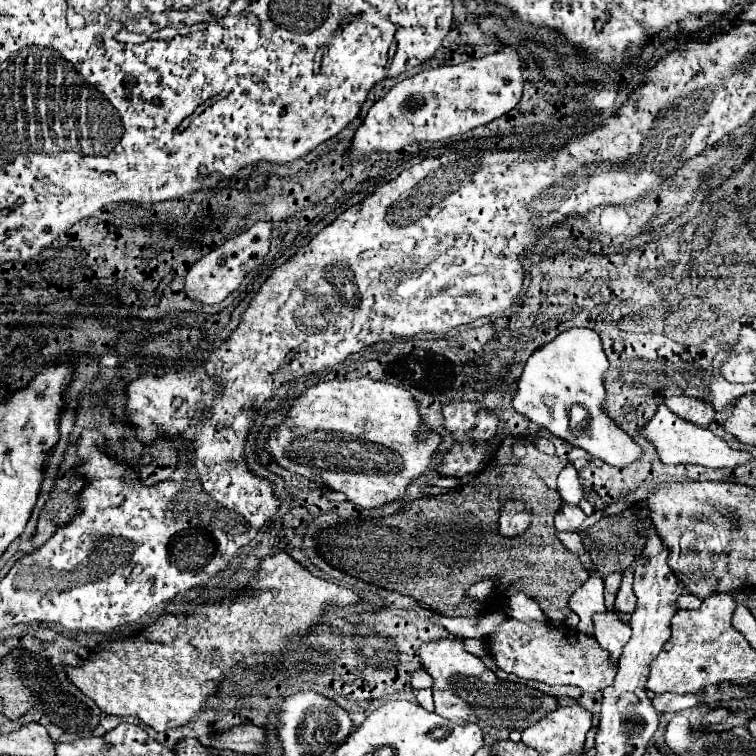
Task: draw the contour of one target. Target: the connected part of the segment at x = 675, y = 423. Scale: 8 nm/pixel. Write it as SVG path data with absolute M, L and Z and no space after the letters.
M660 404L656 414L646 422L646 426L640 430L640 434L654 446L658 458L664 464L700 464L708 468L736 468L738 464L746 464L750 460L750 454L732 450L724 440L720 440L716 434L712 434L706 428L698 428L696 424L682 420L674 412L666 408L666 404Z

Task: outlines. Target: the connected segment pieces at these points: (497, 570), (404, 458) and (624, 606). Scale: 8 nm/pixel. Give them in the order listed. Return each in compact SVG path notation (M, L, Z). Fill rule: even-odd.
M504 465L486 468L478 472L468 484L456 486L452 492L424 496L412 504L406 504L392 516L374 516L374 518L358 518L338 522L322 532L318 532L316 548L318 554L334 568L366 582L380 586L388 592L400 592L418 600L418 604L442 614L442 616L480 616L482 612L502 610L508 602L510 594L524 592L534 598L538 606L546 612L548 618L564 622L570 614L568 598L576 588L580 588L588 580L586 568L572 558L572 552L564 548L564 544L556 538L554 516L560 508L560 500L556 498L556 490L550 490L542 480L530 470L520 470L519 466ZM506 500L522 500L528 502L532 510L530 530L518 538L502 538L498 534L498 514L500 506ZM496 576L496 592L488 598L480 608L466 596L466 590L478 580Z
M372 378L356 380L324 380L298 392L290 404L288 416L268 432L264 450L282 468L296 472L310 482L328 486L346 494L360 508L378 508L384 502L400 498L412 478L430 468L432 456L438 450L440 436L428 432L418 414L418 404L404 388Z
M626 568L622 574L622 582L620 582L620 590L616 594L616 612L624 612L630 614L636 608L636 596L632 592L632 568Z

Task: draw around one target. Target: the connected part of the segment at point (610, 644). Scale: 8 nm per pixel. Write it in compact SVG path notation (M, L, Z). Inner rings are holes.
M614 610L594 614L592 620L594 620L594 638L600 642L604 650L612 654L612 660L618 660L622 646L630 640L630 626Z

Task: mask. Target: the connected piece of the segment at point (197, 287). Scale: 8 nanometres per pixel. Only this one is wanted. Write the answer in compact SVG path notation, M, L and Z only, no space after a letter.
M256 222L250 230L242 232L236 238L230 238L224 242L224 246L212 250L210 254L206 254L204 258L200 258L188 272L186 276L186 284L184 284L184 294L200 304L220 304L230 292L234 292L240 282L244 280L244 276L262 264L262 260L266 258L268 250L270 250L270 222Z

